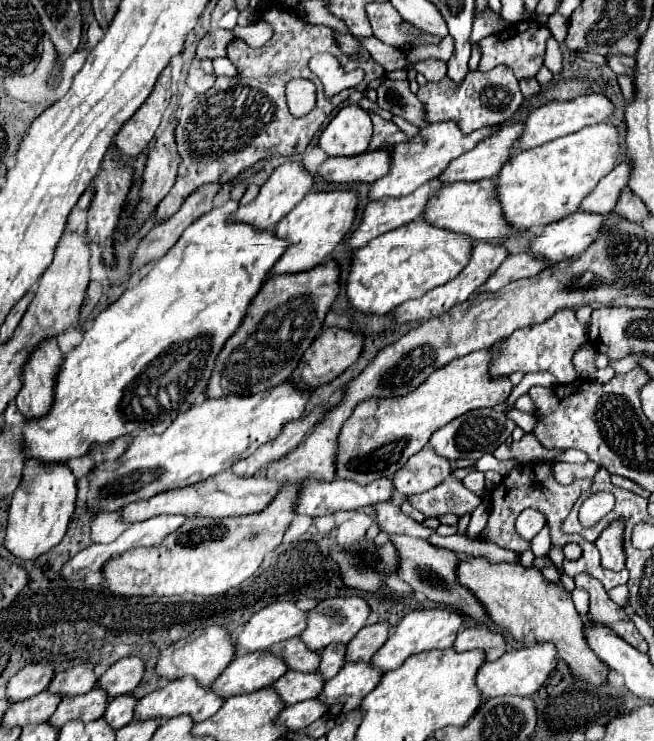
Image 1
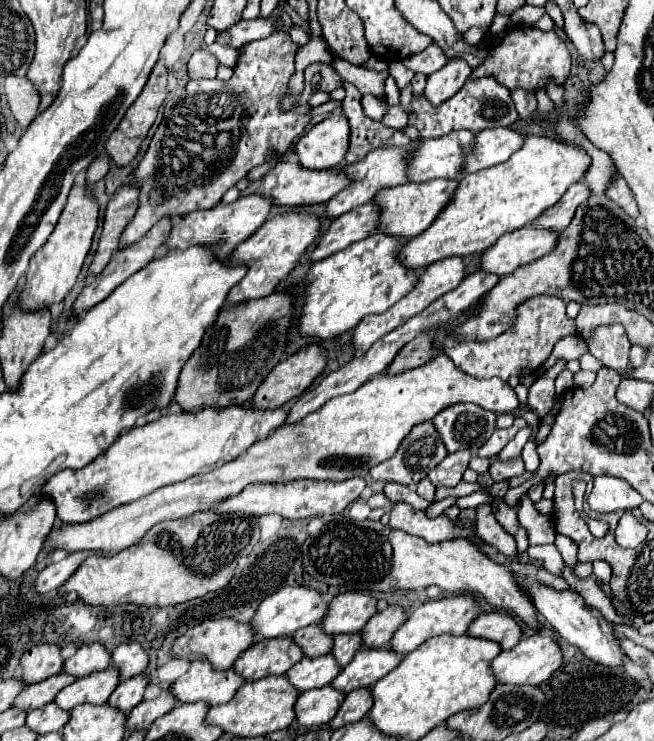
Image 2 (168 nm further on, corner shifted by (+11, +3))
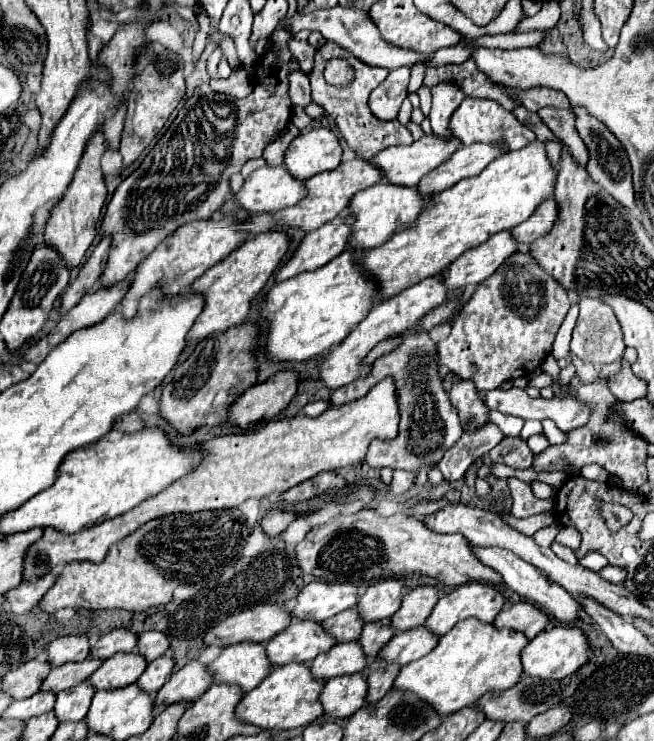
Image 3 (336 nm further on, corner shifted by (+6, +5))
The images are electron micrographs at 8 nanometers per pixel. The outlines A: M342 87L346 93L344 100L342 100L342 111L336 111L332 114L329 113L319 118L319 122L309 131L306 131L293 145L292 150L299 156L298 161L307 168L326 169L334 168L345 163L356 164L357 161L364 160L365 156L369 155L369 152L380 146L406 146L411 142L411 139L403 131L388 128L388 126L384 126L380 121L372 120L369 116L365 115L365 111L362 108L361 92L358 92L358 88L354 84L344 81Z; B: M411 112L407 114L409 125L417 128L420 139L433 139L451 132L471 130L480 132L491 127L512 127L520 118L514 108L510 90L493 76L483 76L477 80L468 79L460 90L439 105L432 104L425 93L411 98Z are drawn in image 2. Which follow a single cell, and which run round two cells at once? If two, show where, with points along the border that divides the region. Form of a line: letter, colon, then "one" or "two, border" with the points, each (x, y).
A: two, border (342, 110), (348, 119), (350, 128), (349, 144), (344, 155), (345, 162)
B: one

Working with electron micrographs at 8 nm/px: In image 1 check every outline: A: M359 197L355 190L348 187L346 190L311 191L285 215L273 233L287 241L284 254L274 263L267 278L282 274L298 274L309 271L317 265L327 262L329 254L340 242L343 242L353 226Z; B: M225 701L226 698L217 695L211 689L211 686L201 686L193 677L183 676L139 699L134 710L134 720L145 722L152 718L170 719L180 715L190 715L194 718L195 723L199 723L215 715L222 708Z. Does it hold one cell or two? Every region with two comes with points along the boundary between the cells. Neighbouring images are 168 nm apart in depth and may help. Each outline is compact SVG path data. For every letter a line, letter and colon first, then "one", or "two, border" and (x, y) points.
A: one
B: one

